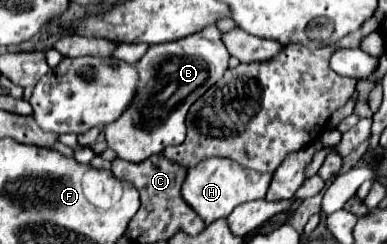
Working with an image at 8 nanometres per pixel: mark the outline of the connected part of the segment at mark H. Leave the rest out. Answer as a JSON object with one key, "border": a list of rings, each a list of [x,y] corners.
{"border":[[[211,157],[197,167],[187,169],[187,179],[183,183],[183,199],[193,207],[193,211],[209,225],[221,217],[229,217],[229,213],[251,199],[263,199],[269,187],[271,173],[257,173],[253,169],[241,167],[237,161]]]}

